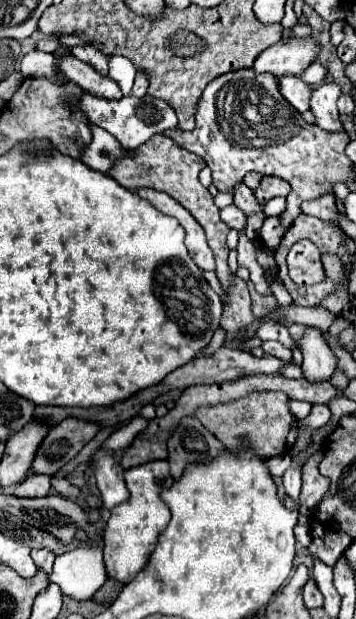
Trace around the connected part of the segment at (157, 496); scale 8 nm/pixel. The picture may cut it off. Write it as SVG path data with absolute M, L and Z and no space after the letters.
M165 460L147 462L139 468L129 468L125 472L125 482L129 490L129 500L125 504L125 512L111 512L111 518L105 526L105 566L107 576L129 584L149 562L149 548L157 544L157 538L165 530L169 522L169 508L161 500L161 492L171 488L173 476L169 472L169 464Z

